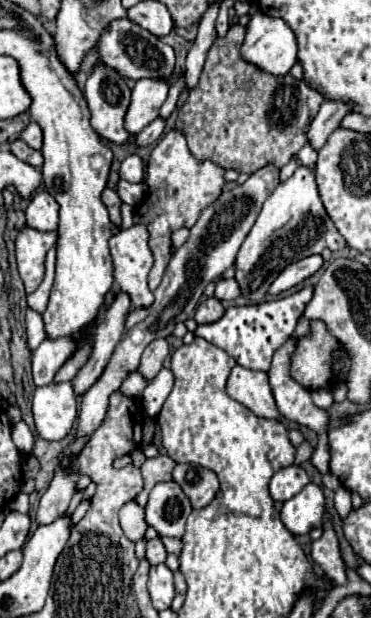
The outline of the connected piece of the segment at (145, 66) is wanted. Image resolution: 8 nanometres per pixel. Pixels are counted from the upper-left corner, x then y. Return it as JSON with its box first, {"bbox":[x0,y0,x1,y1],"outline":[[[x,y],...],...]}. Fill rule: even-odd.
{"bbox":[96,18,176,80],"outline":[[[118,18],[110,22],[110,26],[102,32],[102,38],[98,38],[96,50],[98,50],[98,60],[102,64],[110,66],[112,70],[118,70],[118,74],[130,80],[140,80],[140,78],[170,80],[174,72],[174,60],[176,60],[174,50],[154,34],[144,30],[142,26],[138,26],[136,22],[130,22],[128,18]]]}

